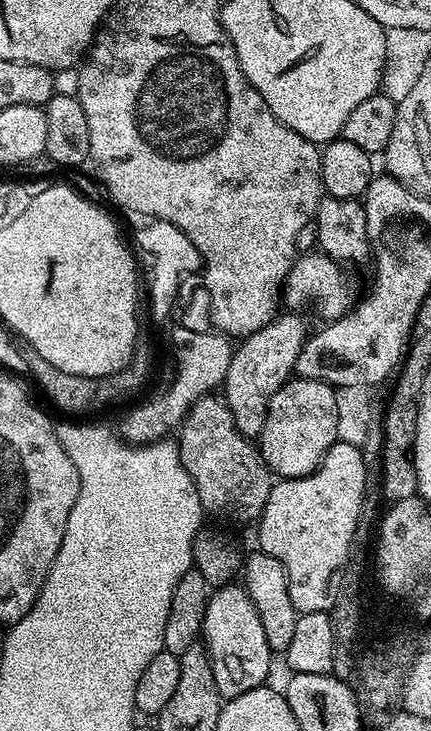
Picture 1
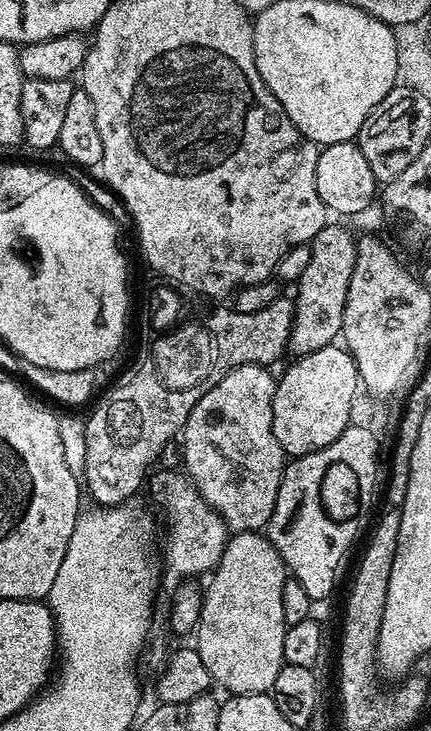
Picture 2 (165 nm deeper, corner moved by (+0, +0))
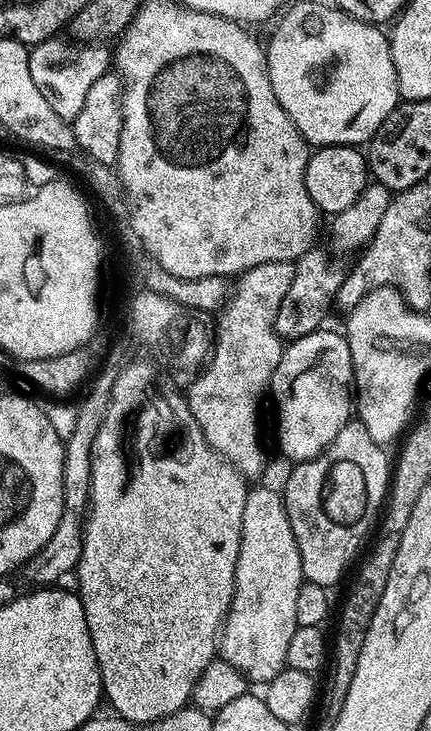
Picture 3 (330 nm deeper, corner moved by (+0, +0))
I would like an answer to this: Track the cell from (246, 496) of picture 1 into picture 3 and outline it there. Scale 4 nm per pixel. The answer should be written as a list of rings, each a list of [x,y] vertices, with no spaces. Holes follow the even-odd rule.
[[[291,260],[266,262],[262,266],[254,266],[249,272],[243,273],[243,275],[235,281],[230,299],[218,316],[218,319],[220,319],[220,328],[218,324],[214,332],[214,347],[210,353],[210,359],[207,361],[206,367],[201,371],[196,387],[192,389],[192,405],[186,409],[187,415],[192,417],[193,424],[199,426],[200,432],[204,436],[204,441],[212,447],[213,451],[215,451],[221,459],[227,460],[228,463],[245,478],[258,475],[264,468],[264,448],[260,445],[260,399],[266,396],[266,393],[269,391],[272,375],[284,353],[285,345],[282,343],[280,337],[276,335],[276,315],[278,314],[278,306],[282,306],[282,298],[286,298],[286,290],[290,290],[290,282],[294,282],[295,273],[296,264]]]

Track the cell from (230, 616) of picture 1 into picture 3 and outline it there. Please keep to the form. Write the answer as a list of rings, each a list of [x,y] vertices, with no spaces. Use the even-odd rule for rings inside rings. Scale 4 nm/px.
[[[249,487],[246,506],[242,506],[242,538],[234,570],[232,601],[218,637],[219,655],[249,681],[257,680],[260,686],[267,685],[286,666],[286,649],[290,647],[290,638],[294,638],[296,629],[294,606],[298,602],[298,590],[305,582],[298,542],[294,542],[294,530],[290,530],[283,495],[277,489],[275,492],[272,488]]]

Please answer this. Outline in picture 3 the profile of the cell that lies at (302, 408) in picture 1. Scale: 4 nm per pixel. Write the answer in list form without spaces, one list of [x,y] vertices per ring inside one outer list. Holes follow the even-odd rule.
[[[321,330],[291,341],[272,375],[270,396],[276,399],[276,440],[280,443],[281,454],[291,462],[309,460],[322,454],[322,450],[338,438],[342,426],[346,426],[354,416],[354,381],[347,339],[341,333],[339,336],[336,332]]]

